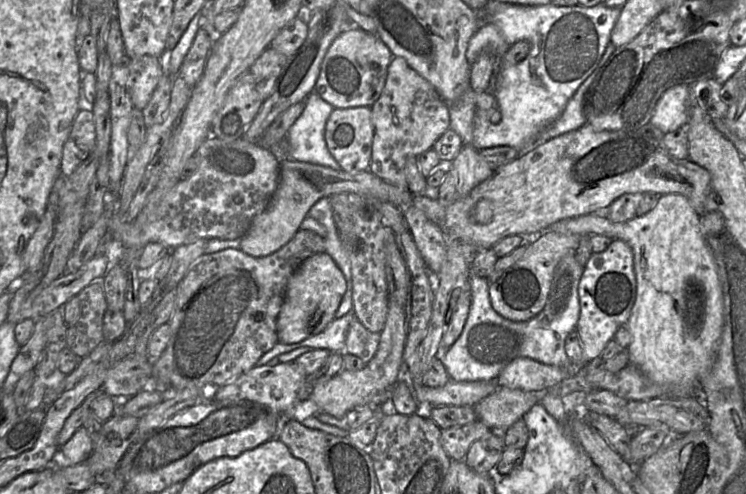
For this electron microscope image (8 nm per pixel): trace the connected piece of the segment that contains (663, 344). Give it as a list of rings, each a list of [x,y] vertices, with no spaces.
[[[663,194],[659,196],[656,205],[648,213],[638,217],[635,216],[627,222],[615,223],[609,218],[606,218],[604,214],[588,214],[558,221],[544,229],[543,233],[544,232],[576,235],[599,234],[611,239],[623,240],[631,247],[633,251],[634,271],[636,276],[636,299],[631,310],[630,317],[625,324],[632,337],[631,343],[627,349],[624,349],[627,350],[629,354],[629,362],[631,365],[636,366],[650,381],[661,385],[667,393],[666,398],[697,398],[701,395],[700,381],[712,369],[720,345],[724,326],[724,298],[716,263],[701,233],[699,215],[691,206],[688,199],[681,194]]]

